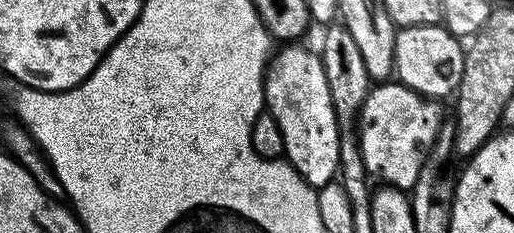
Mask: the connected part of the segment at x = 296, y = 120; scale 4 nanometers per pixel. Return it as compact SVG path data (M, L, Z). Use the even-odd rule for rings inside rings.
M285 43L281 50L272 54L265 70L265 105L268 113L279 123L283 135L284 156L294 171L307 184L320 187L334 180L340 170L340 135L337 129L336 112L333 109L331 91L328 90L327 75L322 58L304 49L301 43Z

